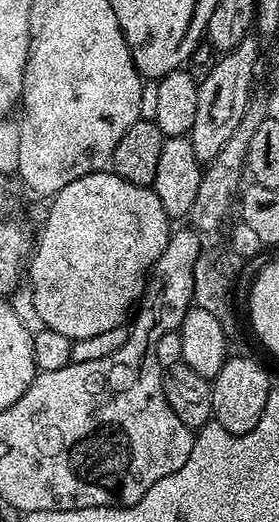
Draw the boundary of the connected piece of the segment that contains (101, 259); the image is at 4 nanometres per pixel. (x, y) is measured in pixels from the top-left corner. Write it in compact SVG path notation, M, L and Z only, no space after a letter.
M111 170L86 174L86 178L78 178L78 182L70 182L70 186L62 186L62 190L51 197L48 208L48 217L44 220L44 229L38 232L38 239L34 244L34 251L30 256L30 263L26 268L26 280L32 283L32 304L36 307L36 316L39 323L50 330L58 330L58 334L66 334L70 341L90 338L94 334L103 334L105 330L114 330L125 323L126 317L133 311L134 305L144 293L144 282L148 272L154 266L158 254L166 250L166 242L170 235L170 218L166 210L162 210L162 202L158 202L158 194L151 188L134 186L126 182L121 176Z

